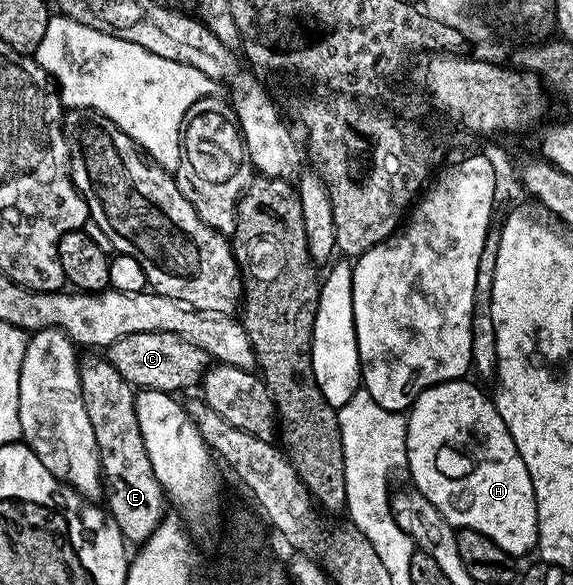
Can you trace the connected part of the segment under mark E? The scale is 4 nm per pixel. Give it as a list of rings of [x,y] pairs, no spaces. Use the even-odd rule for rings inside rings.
[[[96,352],[79,359],[82,400],[86,404],[86,416],[94,427],[94,440],[100,453],[102,482],[106,487],[106,509],[118,524],[125,543],[143,544],[166,517],[166,495],[158,476],[154,476],[154,464],[146,456],[146,444],[142,444],[142,428],[138,428],[138,412],[134,412],[136,390],[114,368],[107,357]]]

